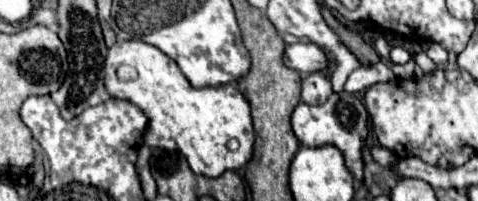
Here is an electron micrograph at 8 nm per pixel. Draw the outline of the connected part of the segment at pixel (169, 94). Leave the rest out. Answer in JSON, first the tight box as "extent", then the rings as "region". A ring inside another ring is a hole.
{"extent":[105,40,255,178],"region":[[[127,40],[109,48],[105,60],[105,88],[115,98],[137,104],[149,118],[143,142],[153,148],[179,150],[189,160],[195,174],[219,178],[227,170],[243,168],[253,156],[255,132],[251,124],[249,102],[233,86],[215,86],[195,90],[179,66],[159,48],[141,40]],[[123,64],[137,70],[137,76],[125,76]],[[237,140],[239,148],[229,150],[227,142]]]}

